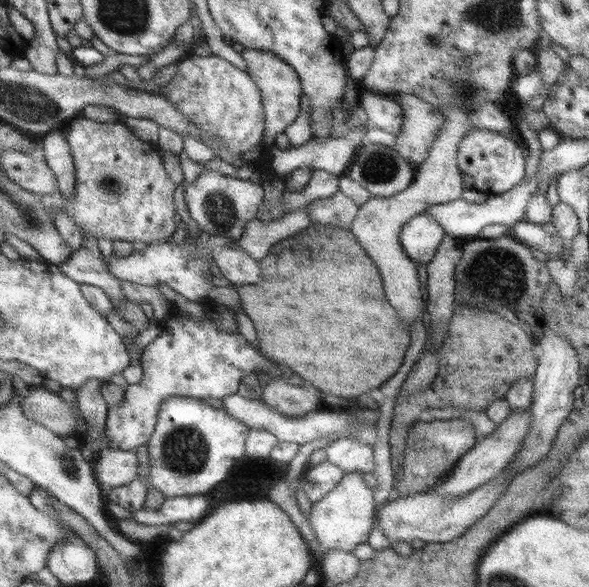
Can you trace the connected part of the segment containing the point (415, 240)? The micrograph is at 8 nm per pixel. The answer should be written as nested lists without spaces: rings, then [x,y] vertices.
[[[420,213],[408,220],[400,230],[400,243],[416,264],[427,264],[435,256],[446,232],[428,214]]]

